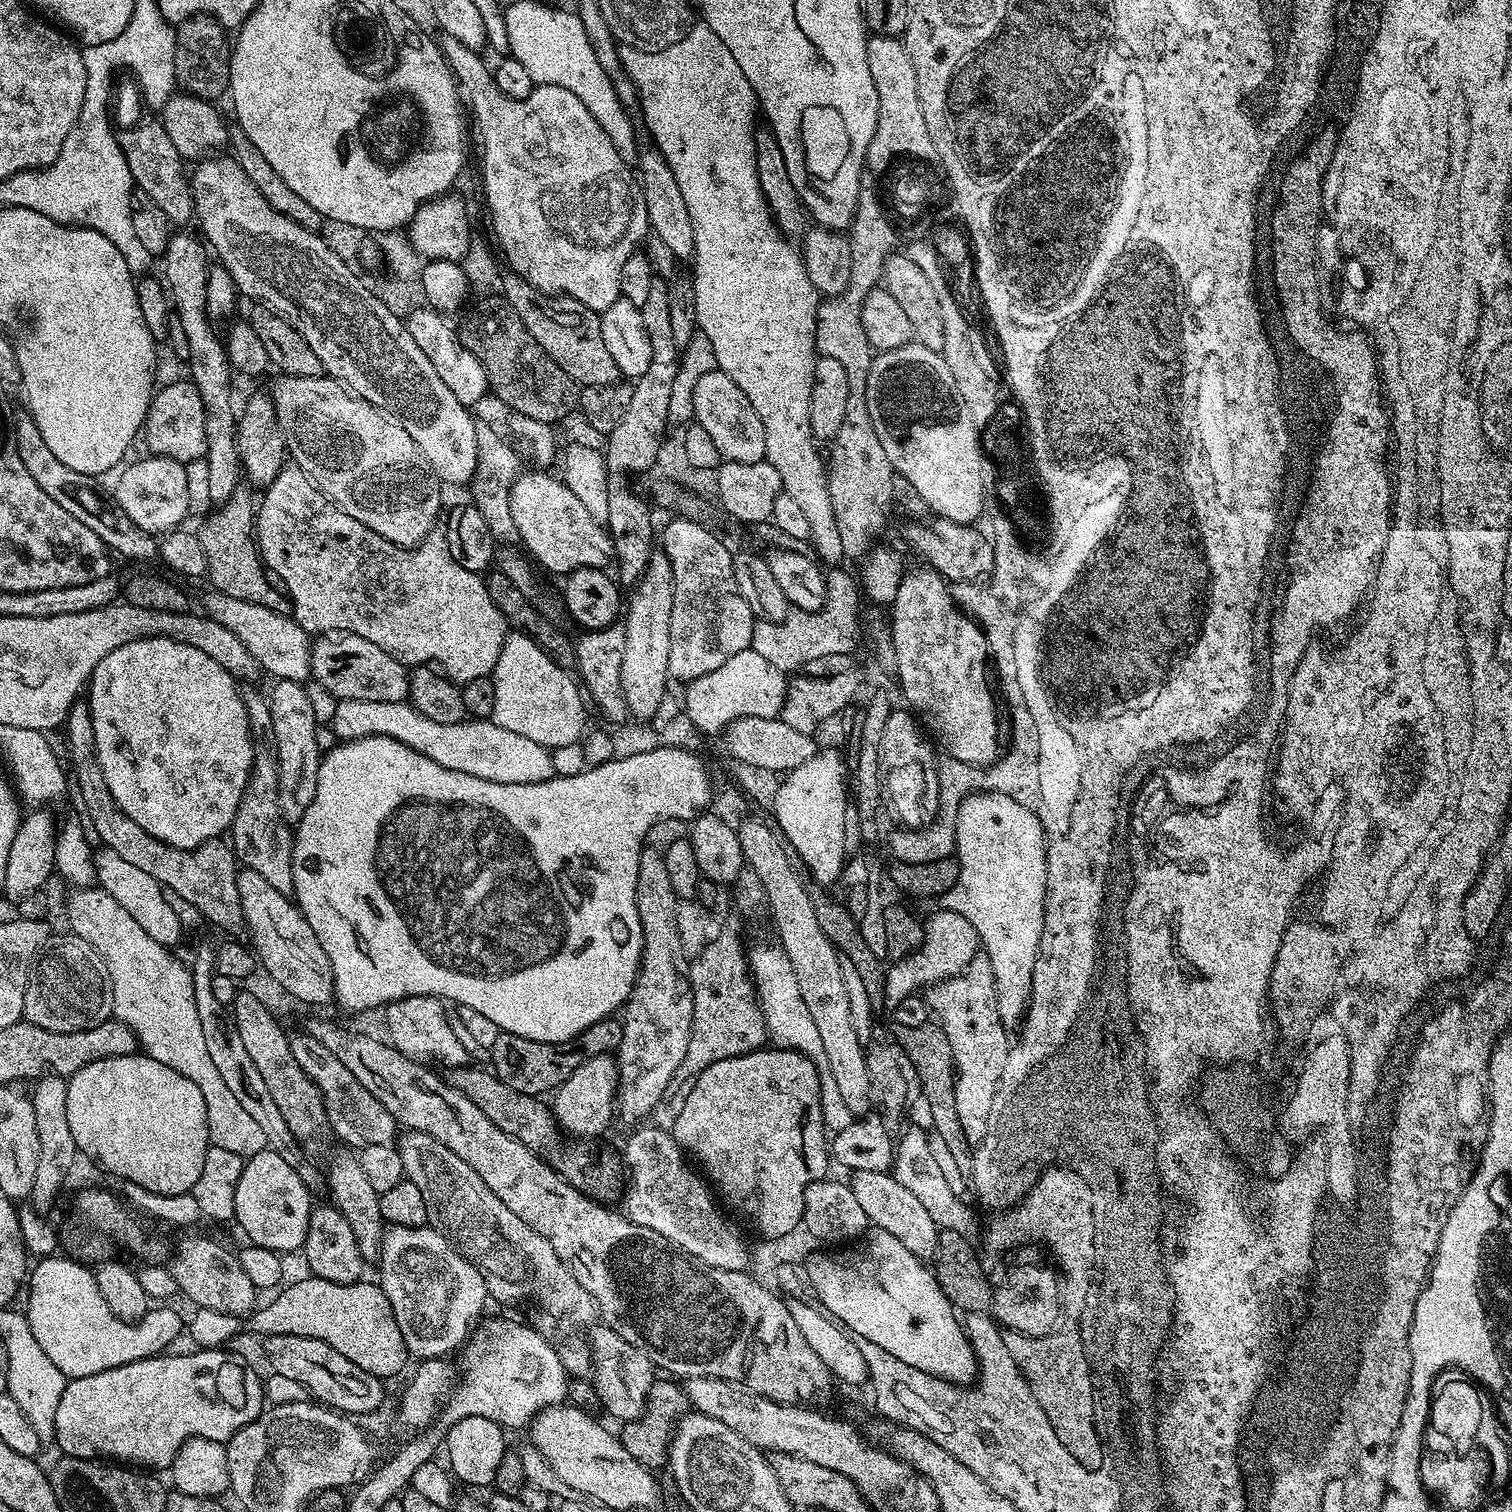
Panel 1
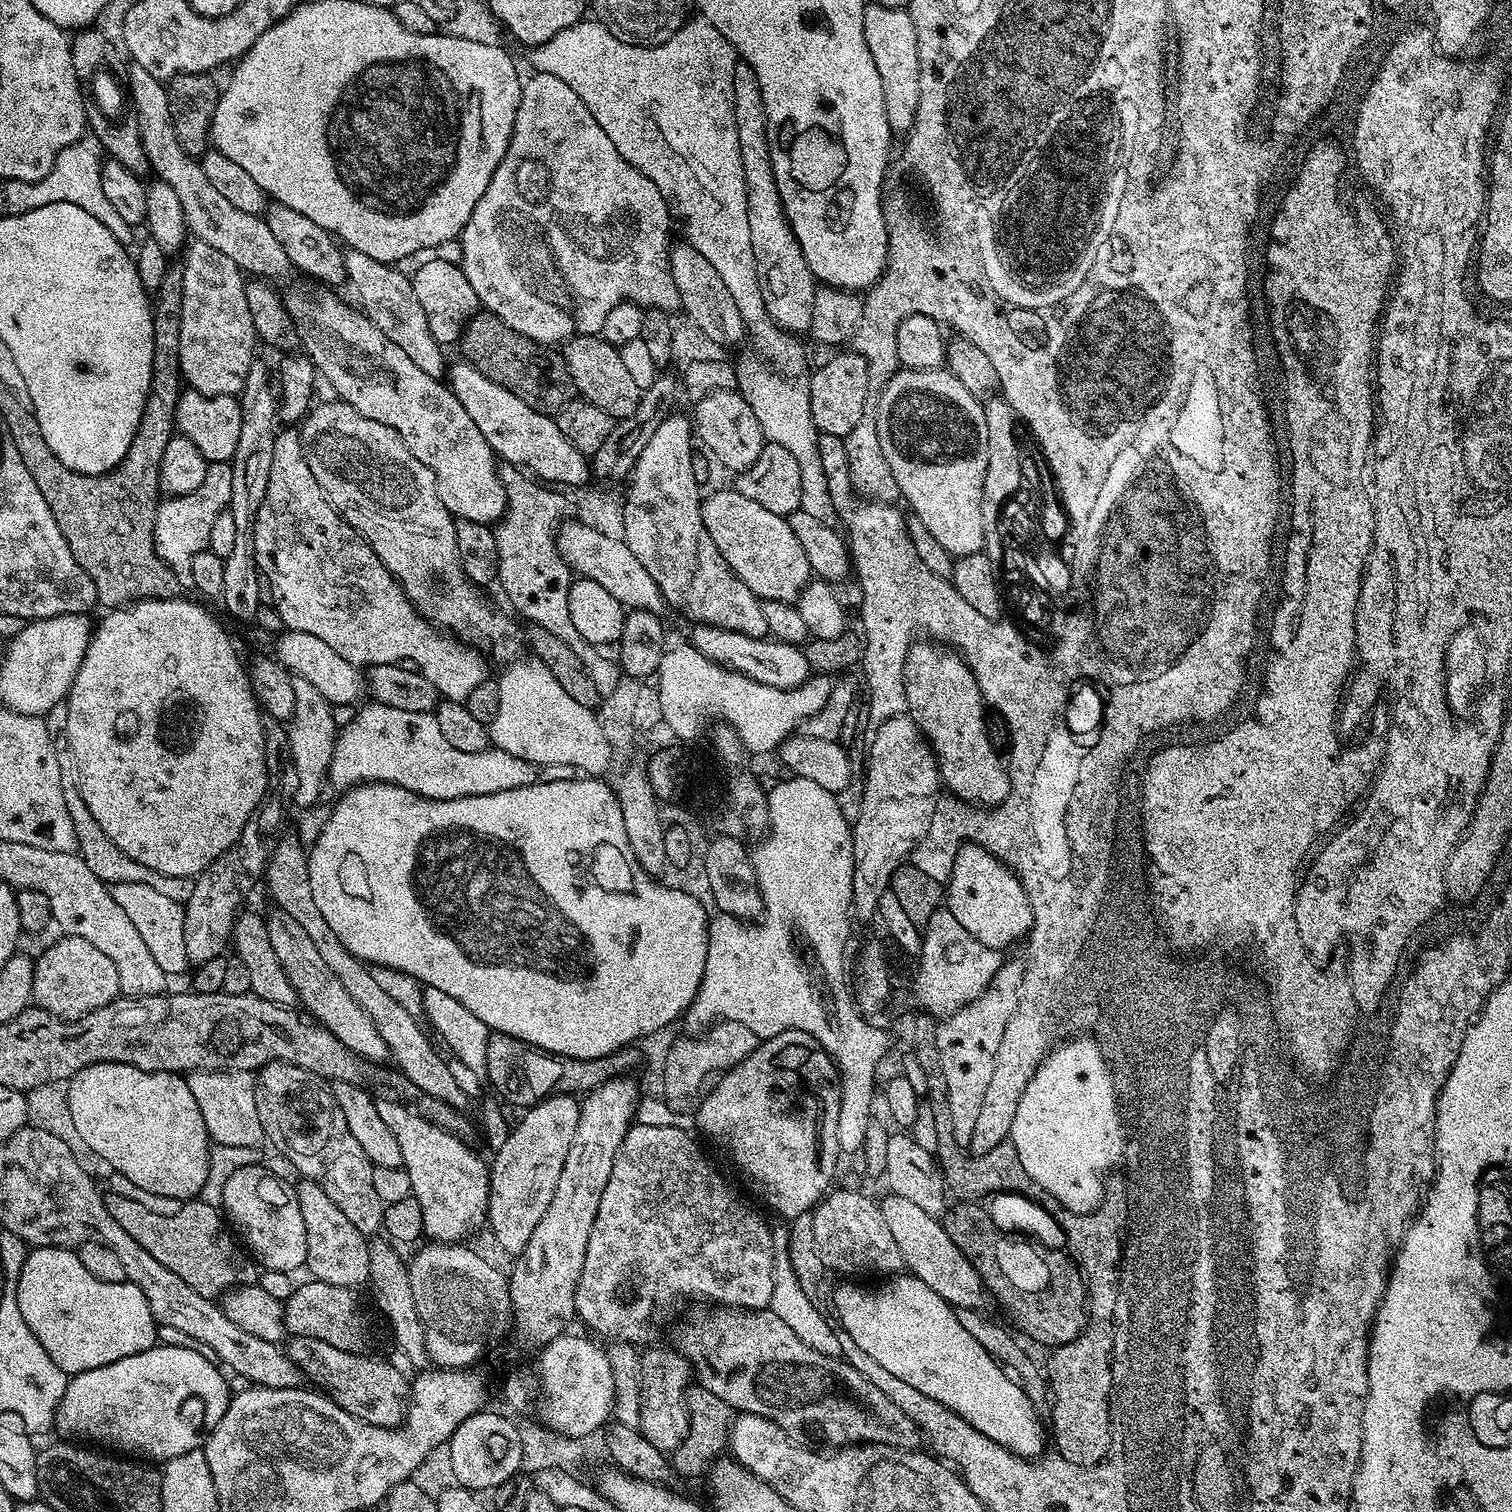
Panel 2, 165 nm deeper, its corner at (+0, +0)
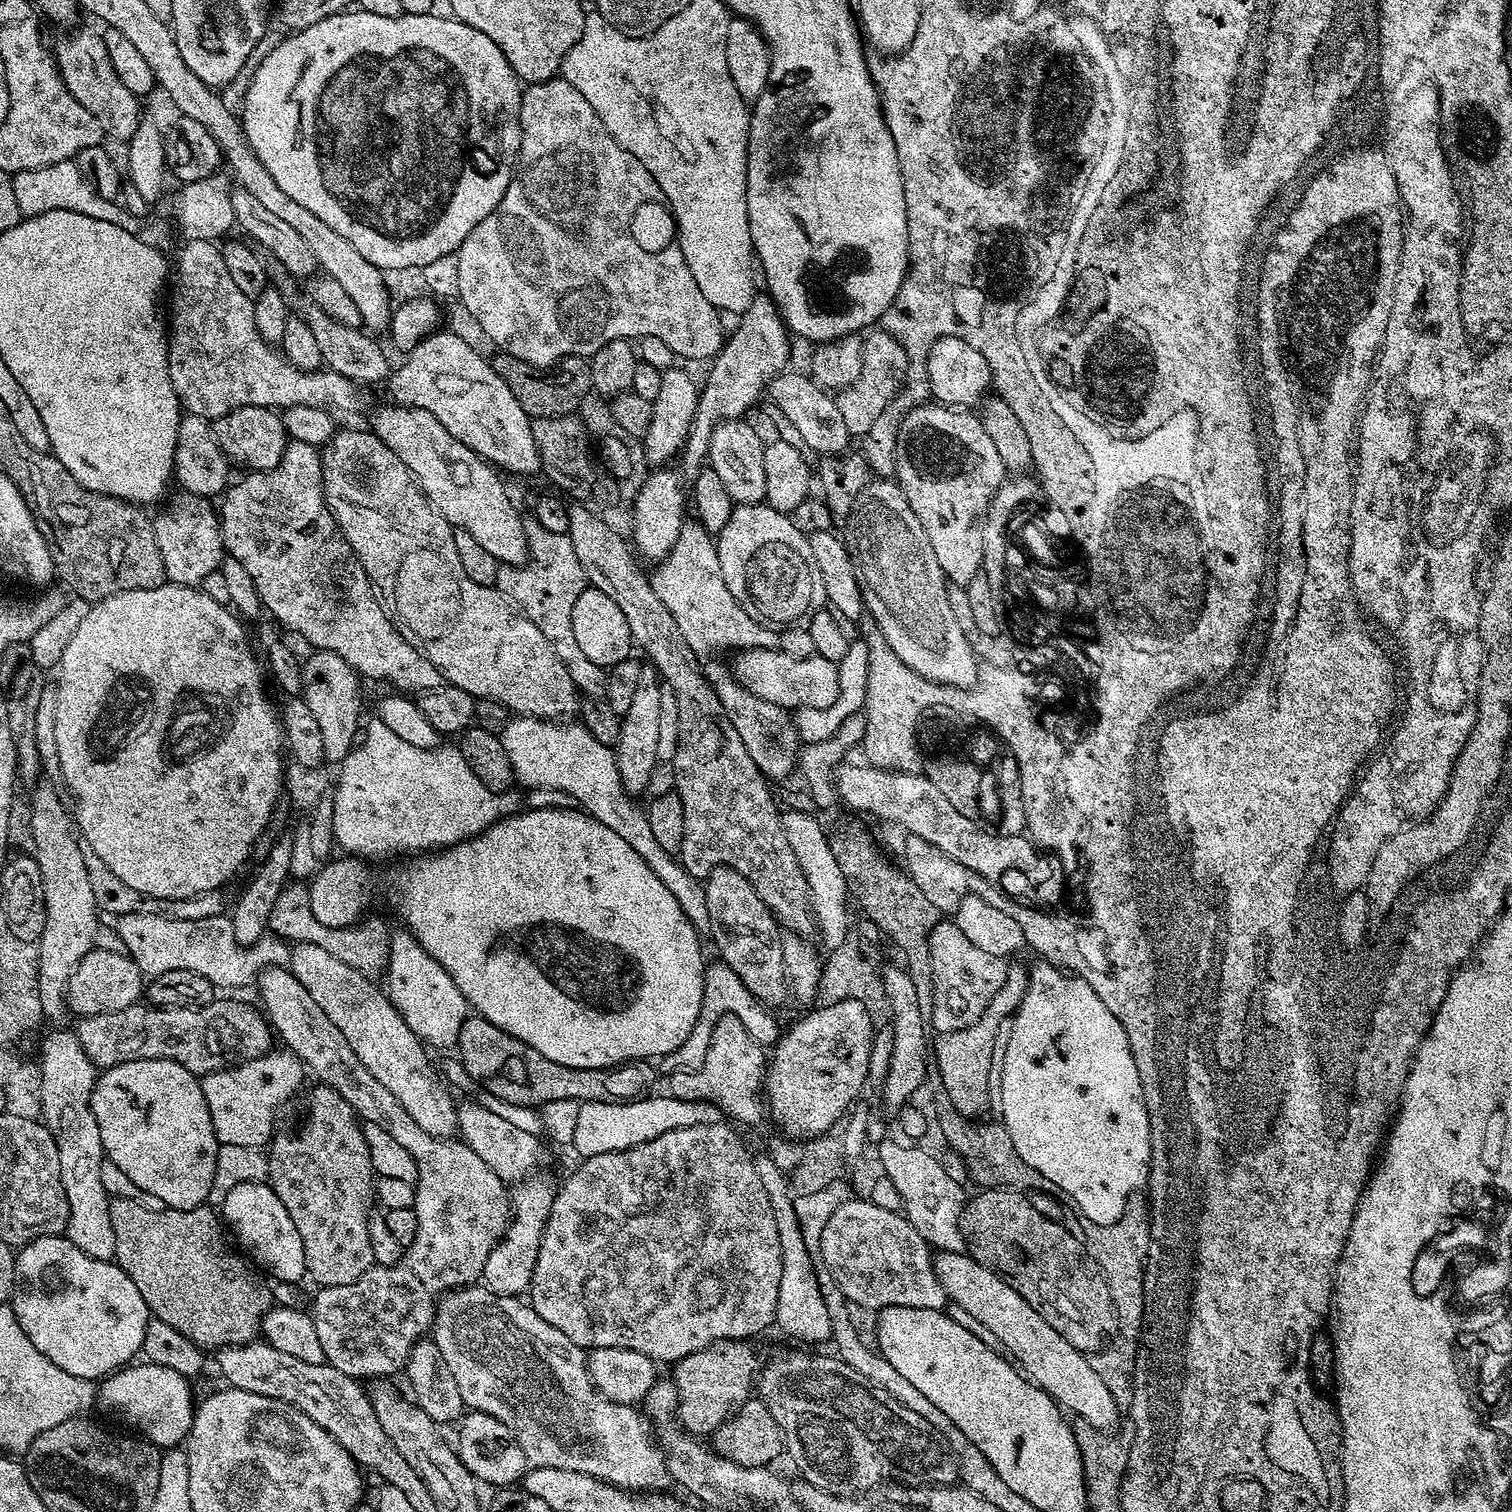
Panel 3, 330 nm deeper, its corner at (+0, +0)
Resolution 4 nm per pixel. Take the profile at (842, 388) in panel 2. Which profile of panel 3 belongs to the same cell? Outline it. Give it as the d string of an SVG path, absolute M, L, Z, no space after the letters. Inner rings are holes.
M872 330L863 337L862 370L858 378L849 388L839 389L835 397L838 410L842 414L842 422L846 422L849 437L862 438L874 426L878 414L886 410L886 406L899 392L904 383L904 375L908 369L906 350L890 333L883 330Z

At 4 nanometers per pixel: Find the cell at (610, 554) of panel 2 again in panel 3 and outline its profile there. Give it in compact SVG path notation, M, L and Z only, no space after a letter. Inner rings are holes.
M779 648L741 649L732 664L735 678L761 703L795 710L826 709L840 693L839 665L821 656L793 658Z

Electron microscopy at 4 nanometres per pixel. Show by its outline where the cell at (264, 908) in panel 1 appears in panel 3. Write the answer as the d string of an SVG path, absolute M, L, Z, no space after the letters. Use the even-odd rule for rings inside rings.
M296 942L291 945L290 970L298 978L298 982L302 982L306 990L310 990L310 998L318 1002L319 1008L326 1013L326 1018L330 1018L330 1022L334 1022L334 1026L342 1030L346 1042L350 1042L350 1050L358 1054L358 1062L362 1062L362 1066L366 1066L366 1070L370 1070L370 1074L374 1074L374 1078L378 1078L378 1082L382 1082L382 1086L386 1086L386 1090L390 1090L390 1094L394 1094L394 1098L402 1102L402 1110L406 1110L406 1114L410 1114L410 1118L414 1118L414 1122L418 1122L418 1126L422 1126L426 1134L441 1138L455 1137L458 1132L456 1126L457 1101L452 1101L452 1096L447 1092L449 1089L441 1073L437 1069L436 1072L432 1069L432 1064L428 1061L430 1052L424 1041L416 1037L414 1030L410 1030L410 1026L406 1026L402 1014L398 1014L398 1010L388 999L385 989L375 988L372 985L375 983L369 977L346 966L346 962L334 958L334 954L326 954L322 946L313 944Z

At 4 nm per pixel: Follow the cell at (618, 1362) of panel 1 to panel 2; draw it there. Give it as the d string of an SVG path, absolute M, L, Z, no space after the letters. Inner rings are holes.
M652 1346L640 1352L639 1431L660 1452L670 1454L684 1441L688 1433L686 1393L690 1387L690 1369L688 1361L675 1347L656 1347Z

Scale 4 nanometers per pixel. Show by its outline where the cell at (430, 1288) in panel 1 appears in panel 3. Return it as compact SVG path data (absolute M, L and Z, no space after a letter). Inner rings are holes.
M469 1286L445 1292L439 1297L436 1306L436 1323L432 1325L431 1339L435 1340L438 1350L442 1350L442 1358L446 1358L446 1366L450 1366L450 1374L454 1374L454 1382L458 1382L458 1390L462 1393L462 1402L465 1409L474 1412L485 1412L490 1418L498 1418L502 1426L506 1426L518 1438L518 1446L522 1446L524 1456L529 1465L540 1467L558 1467L561 1470L580 1471L582 1474L592 1475L604 1483L613 1484L615 1487L627 1489L632 1493L655 1493L657 1490L667 1489L670 1484L665 1460L665 1451L660 1447L654 1435L654 1425L648 1416L639 1407L631 1404L610 1402L596 1388L592 1376L588 1372L588 1357L585 1349L580 1348L562 1330L550 1326L534 1311L531 1303L515 1296L496 1296L491 1290L483 1286Z

